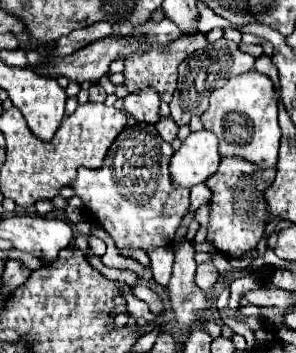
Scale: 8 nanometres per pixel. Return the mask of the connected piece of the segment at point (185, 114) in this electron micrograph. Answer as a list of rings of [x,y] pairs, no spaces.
[[[220,39],[218,43],[208,45],[202,51],[196,51],[192,57],[188,57],[186,61],[180,63],[178,67],[178,89],[170,101],[170,115],[176,121],[178,127],[188,125],[192,115],[202,115],[208,109],[208,97],[214,89],[222,87],[230,73],[232,73],[232,63],[244,63],[244,71],[250,69],[252,59],[246,59],[242,53],[238,53],[238,45],[228,41],[228,39]]]

